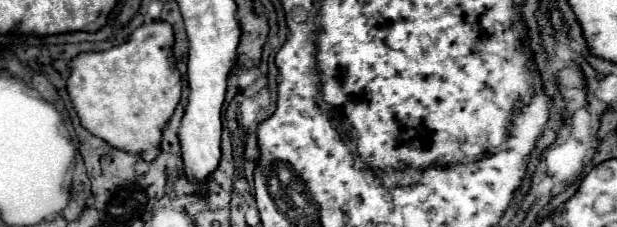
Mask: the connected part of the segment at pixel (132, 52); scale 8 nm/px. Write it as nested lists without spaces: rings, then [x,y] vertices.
[[[152,20],[152,22],[144,22],[122,44],[112,46],[110,50],[80,52],[78,56],[74,56],[68,64],[70,68],[68,94],[80,118],[80,124],[88,132],[92,132],[94,136],[106,140],[108,144],[116,148],[122,148],[128,152],[140,152],[144,154],[144,160],[148,162],[154,160],[160,152],[158,144],[160,144],[162,128],[170,120],[174,108],[178,106],[180,90],[182,90],[182,80],[176,68],[172,46],[174,46],[172,26],[164,20]]]

